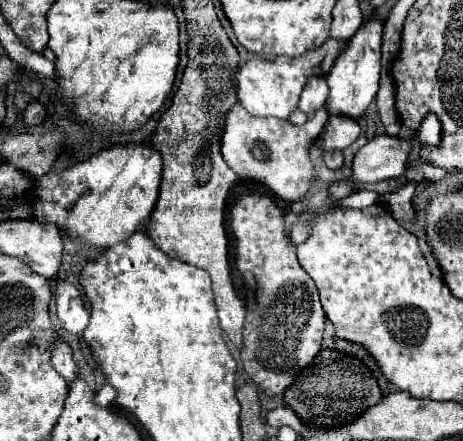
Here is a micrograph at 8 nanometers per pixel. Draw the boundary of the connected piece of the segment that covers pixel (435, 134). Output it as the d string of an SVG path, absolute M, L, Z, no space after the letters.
M428 114L420 126L420 132L418 132L418 142L420 144L438 144L440 142L440 124L438 124L438 118L434 114Z

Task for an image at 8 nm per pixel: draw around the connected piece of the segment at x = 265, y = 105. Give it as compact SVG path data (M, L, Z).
M326 40L320 48L314 48L298 58L278 56L274 60L252 58L242 64L238 72L238 100L240 104L252 112L254 116L274 116L286 120L296 108L300 100L300 92L310 76L326 76L344 46L342 40Z

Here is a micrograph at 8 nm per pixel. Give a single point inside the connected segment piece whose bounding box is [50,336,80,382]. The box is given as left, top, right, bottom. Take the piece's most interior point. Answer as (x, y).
(61, 354)

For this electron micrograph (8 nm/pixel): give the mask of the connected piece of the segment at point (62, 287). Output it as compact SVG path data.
M58 282L58 318L62 328L72 336L82 336L90 320L90 306L82 292L68 282Z

